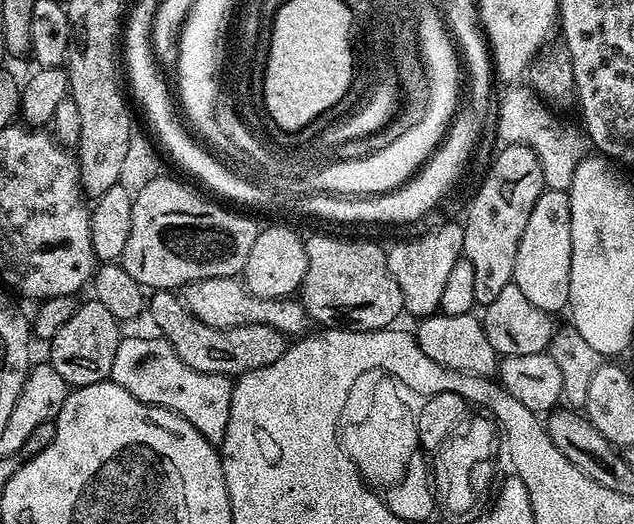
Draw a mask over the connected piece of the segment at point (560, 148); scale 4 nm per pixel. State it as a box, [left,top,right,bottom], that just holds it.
[498,88,588,191]

